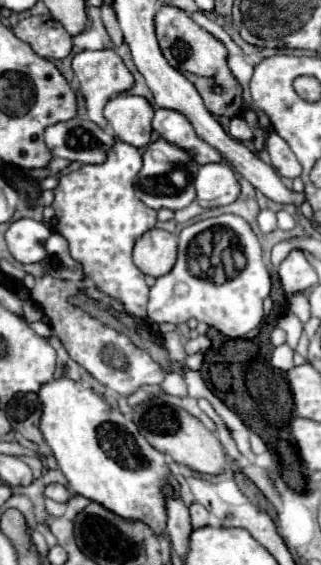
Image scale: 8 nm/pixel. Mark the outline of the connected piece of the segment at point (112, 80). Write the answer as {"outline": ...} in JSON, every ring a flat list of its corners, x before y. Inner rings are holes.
{"outline":[[85,50,79,52,73,58,73,72,75,72,75,84,79,88,79,94,85,102,85,110,87,110,87,118,91,122,95,122,97,126,105,128,105,116,103,116,103,108,105,104,119,94,125,94,129,88,133,88,135,78,133,74,127,70,127,66,123,64,123,60,117,56,115,50]]}

